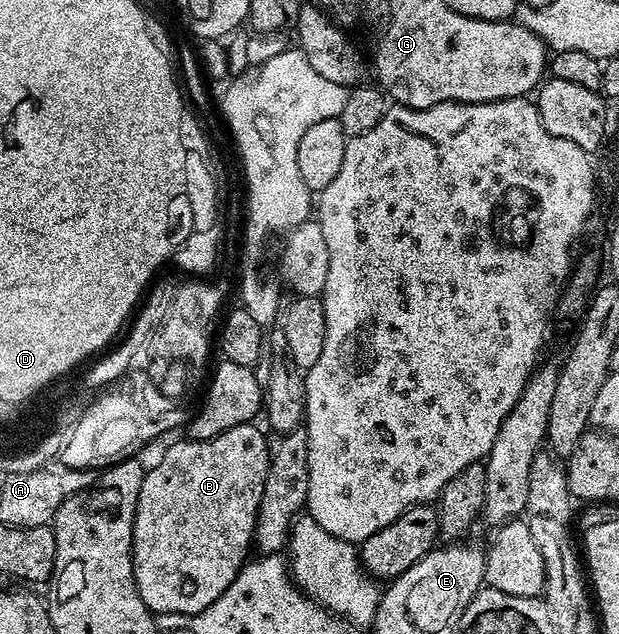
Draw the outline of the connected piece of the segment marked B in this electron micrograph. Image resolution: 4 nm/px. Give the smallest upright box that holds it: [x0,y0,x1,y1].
[132,423,271,616]

